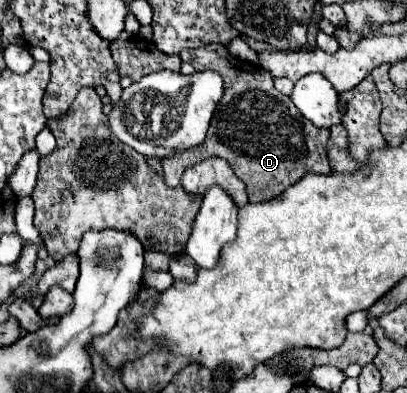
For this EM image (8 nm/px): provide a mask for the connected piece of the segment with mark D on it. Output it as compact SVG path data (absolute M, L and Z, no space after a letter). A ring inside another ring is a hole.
M209 44L195 50L185 50L181 52L181 58L189 62L197 72L217 70L223 76L225 92L211 120L205 142L161 160L167 186L179 186L185 168L209 156L219 156L229 162L237 178L245 182L249 202L265 202L279 196L307 172L331 174L327 160L329 130L319 130L317 126L313 126L313 122L309 122L297 110L289 96L275 90L269 72L245 60L233 58L225 44Z

